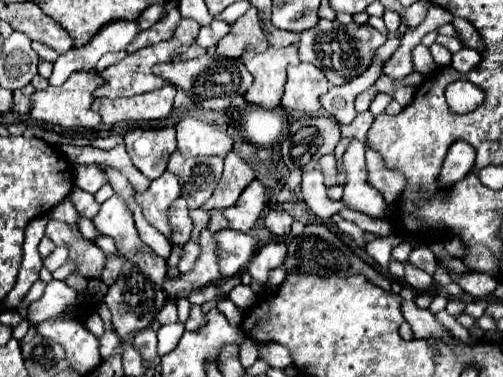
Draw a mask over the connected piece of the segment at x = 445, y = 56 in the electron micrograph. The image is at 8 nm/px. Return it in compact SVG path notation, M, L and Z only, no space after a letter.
M434 43L434 45L430 47L430 53L432 53L432 57L434 57L434 61L436 61L438 67L448 67L450 61L452 61L452 53L450 53L446 47L438 45L438 43Z

